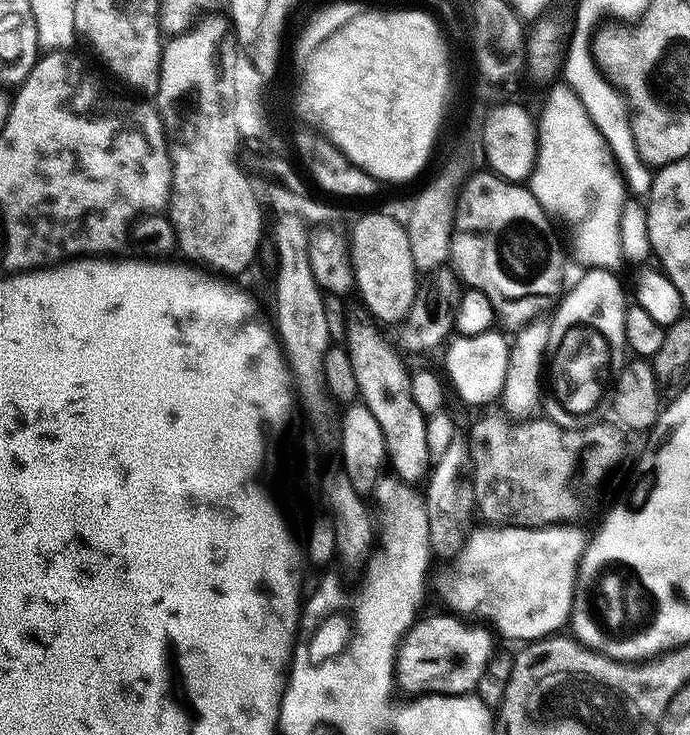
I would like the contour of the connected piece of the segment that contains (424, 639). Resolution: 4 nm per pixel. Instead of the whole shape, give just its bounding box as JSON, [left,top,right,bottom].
[398,614,496,696]

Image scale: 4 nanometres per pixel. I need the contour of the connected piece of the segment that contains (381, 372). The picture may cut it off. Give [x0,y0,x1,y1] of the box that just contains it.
[346,320,434,485]

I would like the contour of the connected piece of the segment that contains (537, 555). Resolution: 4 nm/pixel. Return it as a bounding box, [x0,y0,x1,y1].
[448,522,590,642]

